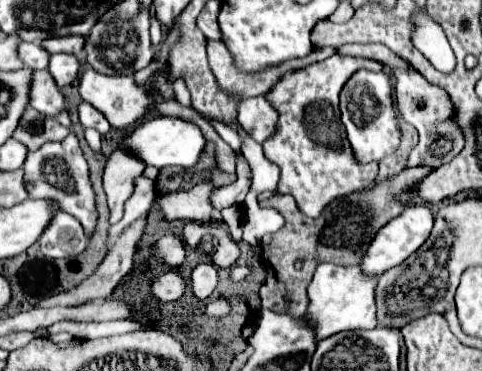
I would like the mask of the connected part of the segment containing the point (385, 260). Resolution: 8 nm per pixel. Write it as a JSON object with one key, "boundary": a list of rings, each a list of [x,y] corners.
{"boundary":[[[426,206],[406,208],[400,216],[392,218],[386,226],[382,226],[378,230],[376,238],[372,238],[372,242],[368,244],[368,250],[364,252],[362,262],[358,264],[360,270],[364,270],[364,274],[368,274],[368,276],[380,276],[386,270],[390,270],[394,266],[400,266],[410,254],[414,254],[426,242],[426,238],[430,236],[432,224],[434,224],[432,212]]]}

